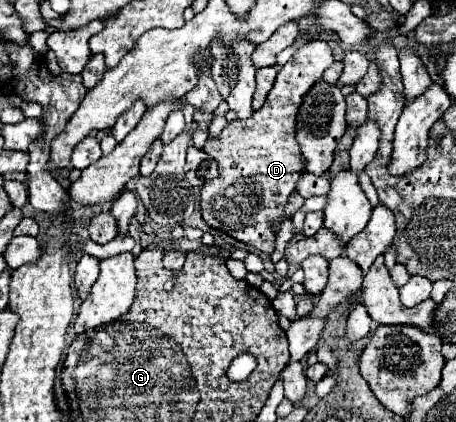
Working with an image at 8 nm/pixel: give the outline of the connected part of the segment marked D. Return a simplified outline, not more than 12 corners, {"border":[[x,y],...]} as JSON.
{"border":[[306,43],[202,151],[202,219],[272,255],[302,169],[296,115],[334,63]]}

